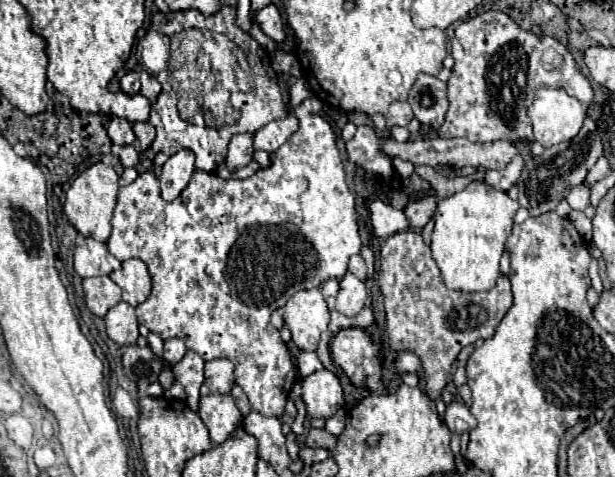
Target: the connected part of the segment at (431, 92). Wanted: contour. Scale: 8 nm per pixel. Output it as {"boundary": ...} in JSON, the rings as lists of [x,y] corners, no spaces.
{"boundary":[[[420,73],[414,87],[410,89],[408,103],[414,111],[414,117],[432,129],[438,129],[448,111],[448,97],[446,97],[446,83],[434,75]]]}

